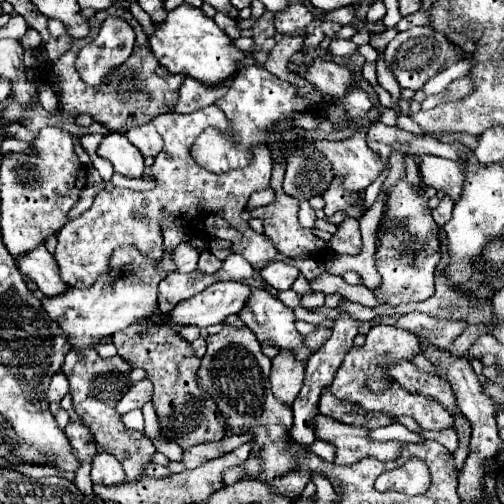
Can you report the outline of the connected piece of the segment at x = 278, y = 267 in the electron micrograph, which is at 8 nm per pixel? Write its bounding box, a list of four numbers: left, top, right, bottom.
[260,260,300,290]

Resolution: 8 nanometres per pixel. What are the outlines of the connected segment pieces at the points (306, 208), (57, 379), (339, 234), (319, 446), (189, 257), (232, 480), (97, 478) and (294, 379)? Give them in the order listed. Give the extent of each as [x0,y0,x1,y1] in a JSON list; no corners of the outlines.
[[298,200,316,228],[46,372,70,402],[330,218,362,255],[310,440,336,462],[172,242,198,272],[222,464,246,486],[90,452,126,484],[270,352,304,406]]

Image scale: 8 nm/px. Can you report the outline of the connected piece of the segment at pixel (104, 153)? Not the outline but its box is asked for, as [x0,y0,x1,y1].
[98,134,144,178]

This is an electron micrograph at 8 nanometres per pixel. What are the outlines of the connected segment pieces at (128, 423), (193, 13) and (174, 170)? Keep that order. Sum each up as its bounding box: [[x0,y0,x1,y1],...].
[[122,410,144,430],[148,4,242,86],[56,106,278,288]]

